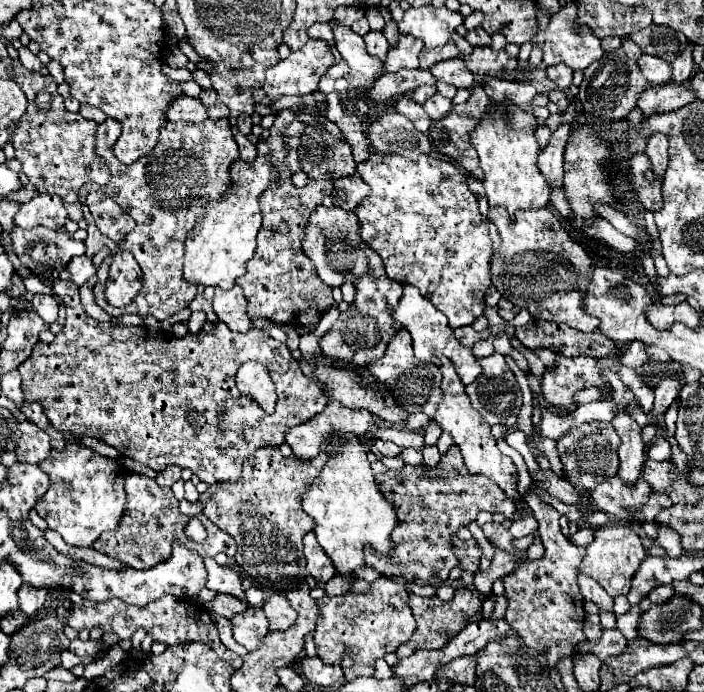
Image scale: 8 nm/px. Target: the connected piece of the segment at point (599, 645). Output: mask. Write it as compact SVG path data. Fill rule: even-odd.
M602 628L602 636L598 640L586 640L582 644L576 646L576 650L586 650L586 652L592 652L592 654L598 654L598 658L606 660L606 658L612 658L612 656L618 656L622 654L622 650L626 648L626 638L622 636L620 630L606 630Z

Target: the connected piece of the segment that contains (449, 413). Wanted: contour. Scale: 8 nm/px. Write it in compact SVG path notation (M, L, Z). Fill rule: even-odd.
M438 354L438 360L442 362L440 364L440 372L442 372L442 402L434 414L434 422L444 430L448 432L456 446L460 448L462 456L464 456L464 462L466 462L466 468L470 470L470 474L484 474L488 476L490 480L494 480L504 492L508 498L518 498L518 488L516 488L516 478L518 478L518 472L516 472L516 466L514 462L504 456L498 446L496 446L496 438L492 436L490 432L490 426L484 422L484 418L472 408L470 404L470 398L464 390L464 384L462 380L458 378L452 362L444 356L444 354Z

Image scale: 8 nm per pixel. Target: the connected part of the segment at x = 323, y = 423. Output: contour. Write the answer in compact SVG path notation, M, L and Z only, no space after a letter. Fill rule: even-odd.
M330 400L322 414L316 414L302 426L294 426L286 434L286 442L300 458L314 458L322 450L324 442L328 442L328 434L354 432L364 436L370 428L370 422L372 414L368 410L352 410L336 400Z

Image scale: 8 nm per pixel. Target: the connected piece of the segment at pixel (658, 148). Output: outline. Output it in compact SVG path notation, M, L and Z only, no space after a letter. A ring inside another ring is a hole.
M652 134L646 144L646 156L652 162L656 176L664 176L668 166L668 138L664 134Z

